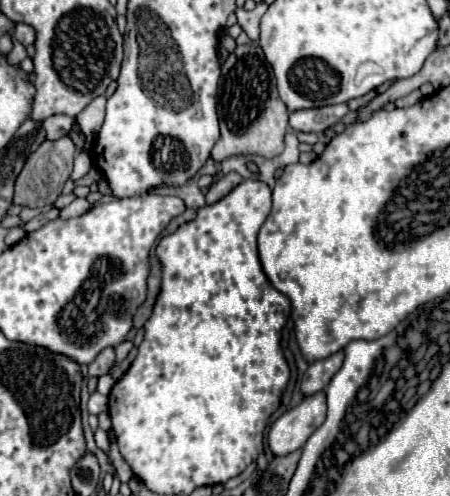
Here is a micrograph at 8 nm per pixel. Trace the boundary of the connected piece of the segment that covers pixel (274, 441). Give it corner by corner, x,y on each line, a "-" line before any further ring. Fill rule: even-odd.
325,392
305,396
301,404
285,412
271,424
267,434
269,448
275,456
285,456
301,448
307,438
325,422

